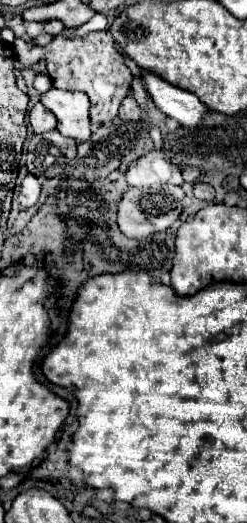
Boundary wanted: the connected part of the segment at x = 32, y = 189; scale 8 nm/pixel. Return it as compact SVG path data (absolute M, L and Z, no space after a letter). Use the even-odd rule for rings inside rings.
M27 174L23 178L21 190L19 190L19 204L21 204L21 208L35 206L39 194L41 194L41 182L33 174Z

